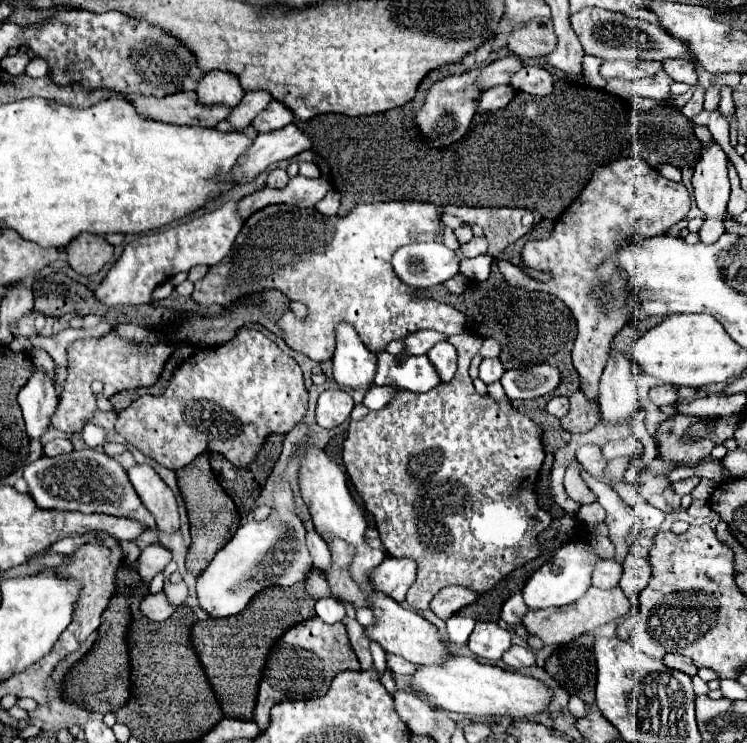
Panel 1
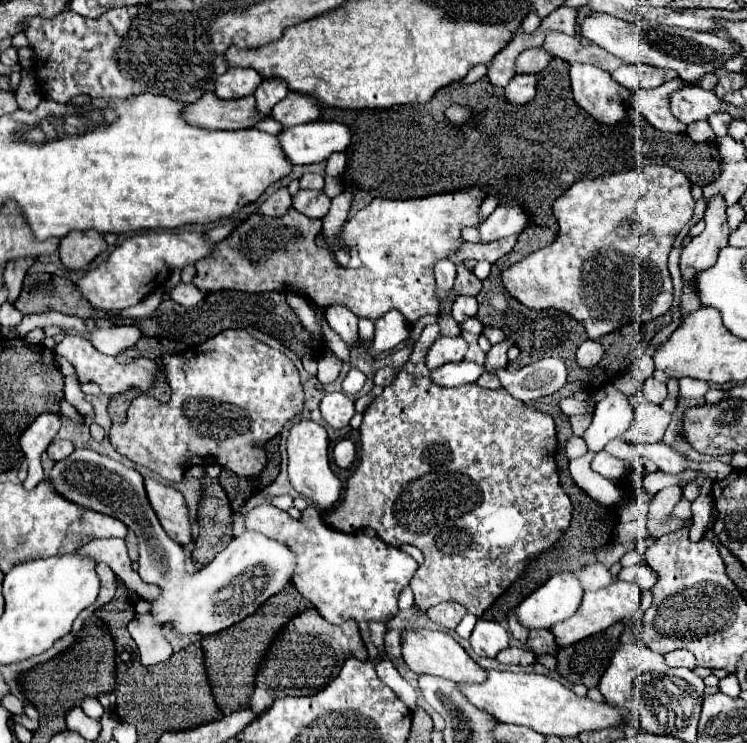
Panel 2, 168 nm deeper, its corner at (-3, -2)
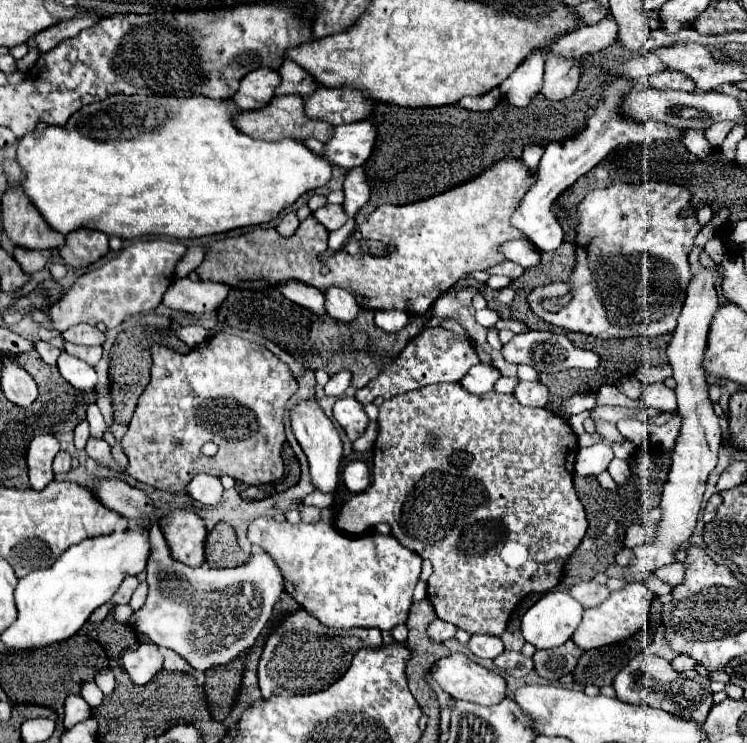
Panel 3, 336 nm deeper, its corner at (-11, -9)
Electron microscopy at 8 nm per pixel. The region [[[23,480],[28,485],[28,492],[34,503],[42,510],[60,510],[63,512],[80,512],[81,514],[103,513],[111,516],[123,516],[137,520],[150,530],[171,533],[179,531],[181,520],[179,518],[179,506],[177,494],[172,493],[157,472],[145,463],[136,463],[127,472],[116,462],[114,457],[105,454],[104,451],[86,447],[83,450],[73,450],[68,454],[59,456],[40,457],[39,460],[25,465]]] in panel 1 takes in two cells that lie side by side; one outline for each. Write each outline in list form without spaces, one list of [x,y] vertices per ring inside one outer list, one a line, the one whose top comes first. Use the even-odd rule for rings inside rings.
[[[86,447],[54,457],[45,455],[25,465],[23,474],[23,480],[28,485],[27,494],[42,510],[123,516],[145,524],[147,529],[157,529],[152,514],[143,507],[125,469],[104,451]]]
[[[136,463],[127,471],[127,476],[143,507],[152,514],[156,530],[164,533],[179,531],[181,520],[177,494],[172,493],[154,468],[149,464]]]

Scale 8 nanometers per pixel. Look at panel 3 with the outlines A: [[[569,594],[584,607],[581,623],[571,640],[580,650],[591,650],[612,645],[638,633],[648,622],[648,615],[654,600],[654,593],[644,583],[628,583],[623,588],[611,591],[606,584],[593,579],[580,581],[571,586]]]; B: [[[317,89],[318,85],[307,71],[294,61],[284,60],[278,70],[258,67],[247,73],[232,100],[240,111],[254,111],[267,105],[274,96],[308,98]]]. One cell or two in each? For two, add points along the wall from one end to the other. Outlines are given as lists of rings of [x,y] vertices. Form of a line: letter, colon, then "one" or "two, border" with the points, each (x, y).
A: two, border (612, 592), (598, 604), (584, 608)
B: two, border (278, 70), (279, 84), (274, 89), (274, 95)

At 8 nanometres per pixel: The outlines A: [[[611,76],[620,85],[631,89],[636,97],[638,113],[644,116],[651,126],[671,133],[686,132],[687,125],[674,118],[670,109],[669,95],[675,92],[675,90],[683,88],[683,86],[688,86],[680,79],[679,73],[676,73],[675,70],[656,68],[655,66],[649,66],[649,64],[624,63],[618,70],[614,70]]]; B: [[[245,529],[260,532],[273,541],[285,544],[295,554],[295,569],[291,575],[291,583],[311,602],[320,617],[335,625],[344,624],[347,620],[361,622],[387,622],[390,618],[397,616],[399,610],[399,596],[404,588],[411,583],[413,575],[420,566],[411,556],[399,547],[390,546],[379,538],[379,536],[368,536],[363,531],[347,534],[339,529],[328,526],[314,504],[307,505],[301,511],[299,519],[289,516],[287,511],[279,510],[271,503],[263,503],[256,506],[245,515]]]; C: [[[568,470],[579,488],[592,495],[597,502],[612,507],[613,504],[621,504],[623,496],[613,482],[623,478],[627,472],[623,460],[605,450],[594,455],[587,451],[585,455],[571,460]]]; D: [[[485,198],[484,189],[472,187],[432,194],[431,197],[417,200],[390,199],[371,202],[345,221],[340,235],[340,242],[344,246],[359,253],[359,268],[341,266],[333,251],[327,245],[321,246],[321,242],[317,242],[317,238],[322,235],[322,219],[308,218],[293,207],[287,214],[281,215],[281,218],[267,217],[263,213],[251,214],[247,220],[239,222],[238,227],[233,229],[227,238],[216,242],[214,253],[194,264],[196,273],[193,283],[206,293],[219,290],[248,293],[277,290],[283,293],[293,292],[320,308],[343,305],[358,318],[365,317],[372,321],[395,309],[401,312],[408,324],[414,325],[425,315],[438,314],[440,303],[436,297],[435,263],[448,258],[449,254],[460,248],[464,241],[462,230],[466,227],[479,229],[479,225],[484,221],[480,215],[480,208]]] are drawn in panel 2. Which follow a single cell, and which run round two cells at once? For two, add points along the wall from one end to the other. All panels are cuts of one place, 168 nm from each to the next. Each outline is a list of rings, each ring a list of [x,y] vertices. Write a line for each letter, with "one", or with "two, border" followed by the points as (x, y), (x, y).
A: two, border (679, 78), (673, 78), (654, 88), (642, 88), (633, 92)
B: one
C: two, border (594, 455), (590, 463), (591, 467), (613, 481)
D: one

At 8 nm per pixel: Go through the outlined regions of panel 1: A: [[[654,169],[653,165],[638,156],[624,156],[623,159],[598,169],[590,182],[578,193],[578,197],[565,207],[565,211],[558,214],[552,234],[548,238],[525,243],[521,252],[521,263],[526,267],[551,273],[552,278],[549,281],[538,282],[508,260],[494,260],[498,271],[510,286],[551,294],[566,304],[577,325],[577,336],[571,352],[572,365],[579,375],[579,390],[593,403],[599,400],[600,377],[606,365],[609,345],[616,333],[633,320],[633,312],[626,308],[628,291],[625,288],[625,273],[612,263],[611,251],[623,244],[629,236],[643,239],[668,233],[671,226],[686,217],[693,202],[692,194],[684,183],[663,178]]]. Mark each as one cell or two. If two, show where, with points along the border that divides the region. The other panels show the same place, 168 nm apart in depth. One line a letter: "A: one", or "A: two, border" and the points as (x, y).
A: one

